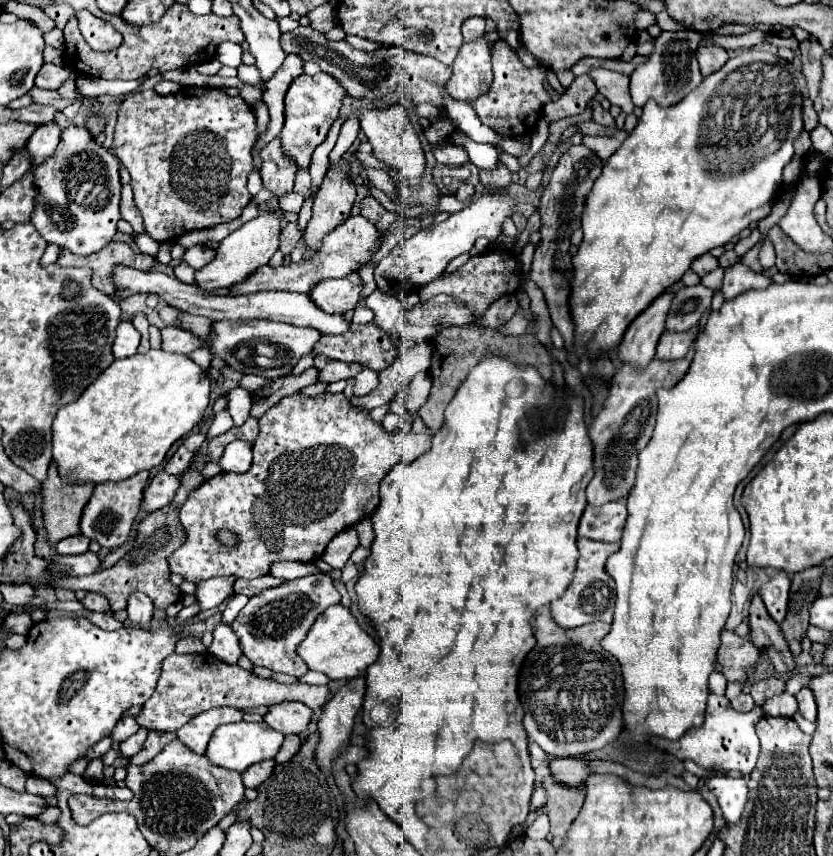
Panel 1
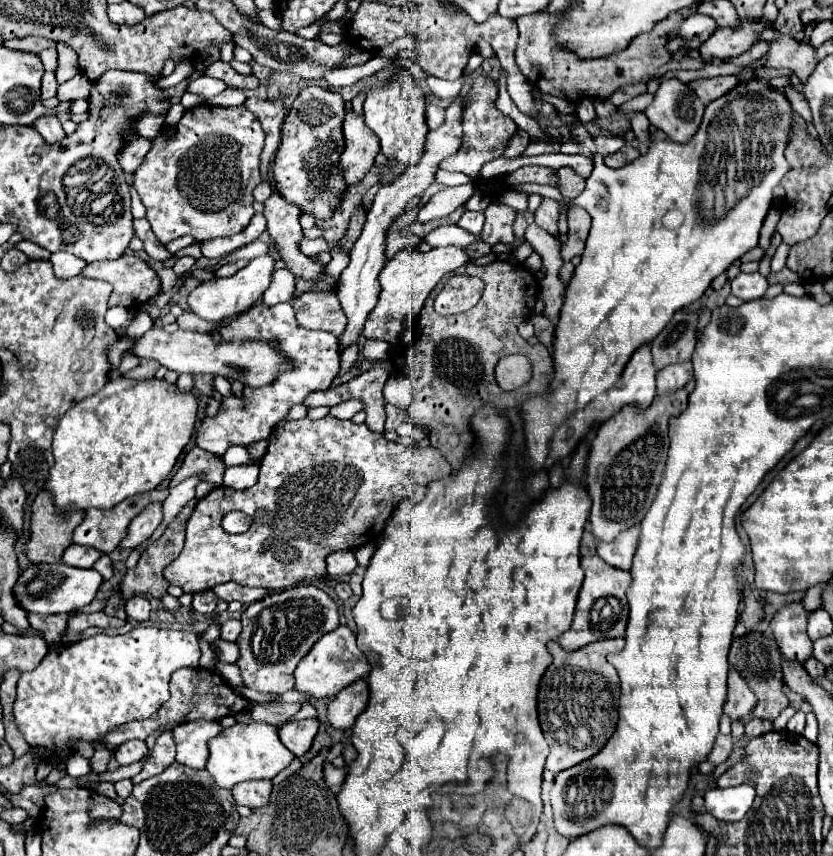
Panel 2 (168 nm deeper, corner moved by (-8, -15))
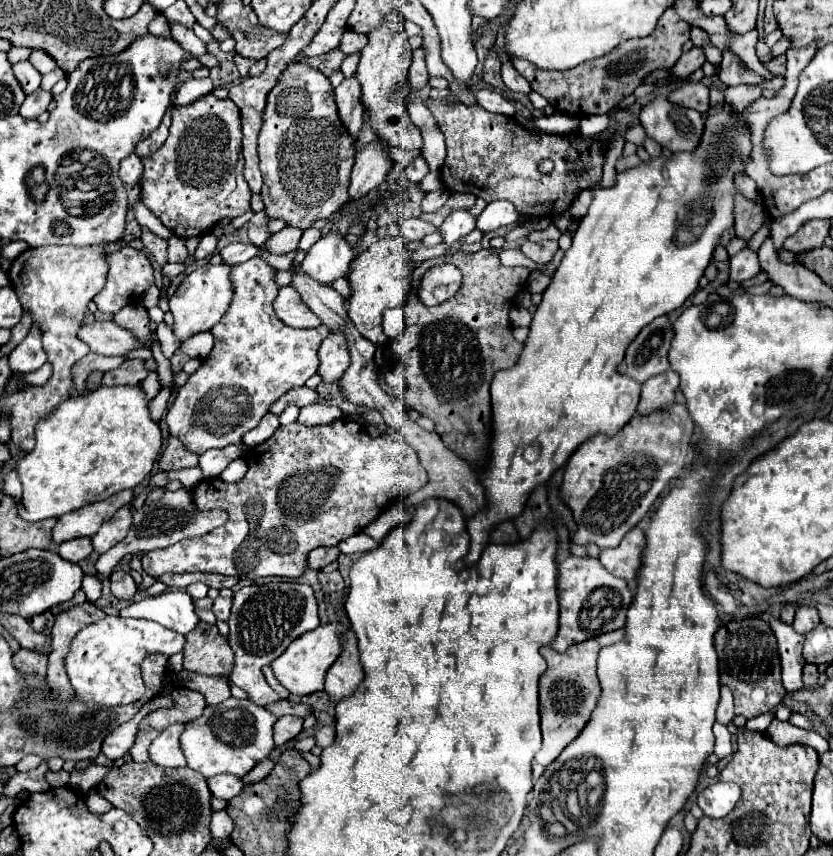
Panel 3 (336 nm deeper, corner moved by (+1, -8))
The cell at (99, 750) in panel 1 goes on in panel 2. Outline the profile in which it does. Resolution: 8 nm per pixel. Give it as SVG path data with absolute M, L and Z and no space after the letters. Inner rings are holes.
M73 755L73 757L67 761L67 773L69 773L71 777L83 777L83 775L91 773L91 759L81 757L81 755Z

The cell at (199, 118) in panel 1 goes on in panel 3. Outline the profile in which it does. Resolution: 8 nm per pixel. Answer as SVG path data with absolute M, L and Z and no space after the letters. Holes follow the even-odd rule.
M212 94L200 96L192 104L174 106L170 136L164 146L154 152L144 162L142 176L142 202L152 210L160 222L172 230L178 238L200 236L214 228L222 218L236 218L250 208L250 190L244 180L244 160L242 160L242 124L238 106L232 100L218 100Z

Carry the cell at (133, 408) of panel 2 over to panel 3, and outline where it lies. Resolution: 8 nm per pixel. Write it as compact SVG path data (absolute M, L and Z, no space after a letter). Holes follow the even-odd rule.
M102 386L92 394L68 398L64 404L54 408L44 420L36 424L34 450L16 460L16 464L4 478L2 492L16 500L18 516L28 522L58 518L86 504L106 500L120 490L130 490L138 486L150 474L160 450L162 434L158 424L150 420L144 390L136 386Z

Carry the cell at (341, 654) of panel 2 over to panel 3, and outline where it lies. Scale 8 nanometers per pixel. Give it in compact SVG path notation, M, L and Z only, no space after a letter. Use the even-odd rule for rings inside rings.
M322 624L322 626L306 632L304 636L298 636L296 640L292 640L292 644L288 644L286 652L270 664L276 680L290 694L308 696L308 694L320 692L324 688L324 674L334 664L334 660L340 656L342 644L336 636L340 632L340 628L342 628L340 624Z

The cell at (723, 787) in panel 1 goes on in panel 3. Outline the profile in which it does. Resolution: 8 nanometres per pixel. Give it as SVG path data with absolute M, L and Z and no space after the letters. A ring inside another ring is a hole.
M716 782L698 794L698 806L708 818L724 818L732 812L740 798L740 788L734 782Z

